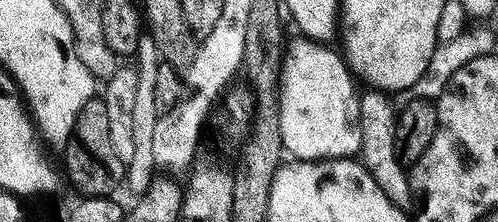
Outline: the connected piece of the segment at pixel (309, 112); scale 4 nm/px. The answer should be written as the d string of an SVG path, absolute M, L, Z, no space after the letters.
M304 37L297 38L298 41L292 42L287 46L282 66L281 66L281 85L280 85L280 105L281 105L281 135L285 152L295 160L299 161L324 161L324 160L349 160L360 155L362 147L362 125L361 125L361 103L360 91L356 89L356 79L351 69L348 68L347 60L336 50L329 52L328 48L315 43Z

